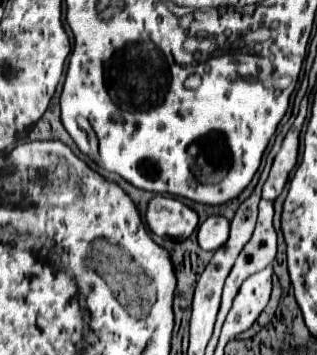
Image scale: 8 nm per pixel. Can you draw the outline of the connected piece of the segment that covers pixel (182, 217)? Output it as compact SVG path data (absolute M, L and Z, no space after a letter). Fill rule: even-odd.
M155 195L147 203L145 221L153 235L157 235L157 237L167 235L171 239L183 241L195 231L199 217L193 209L189 209L179 199Z

